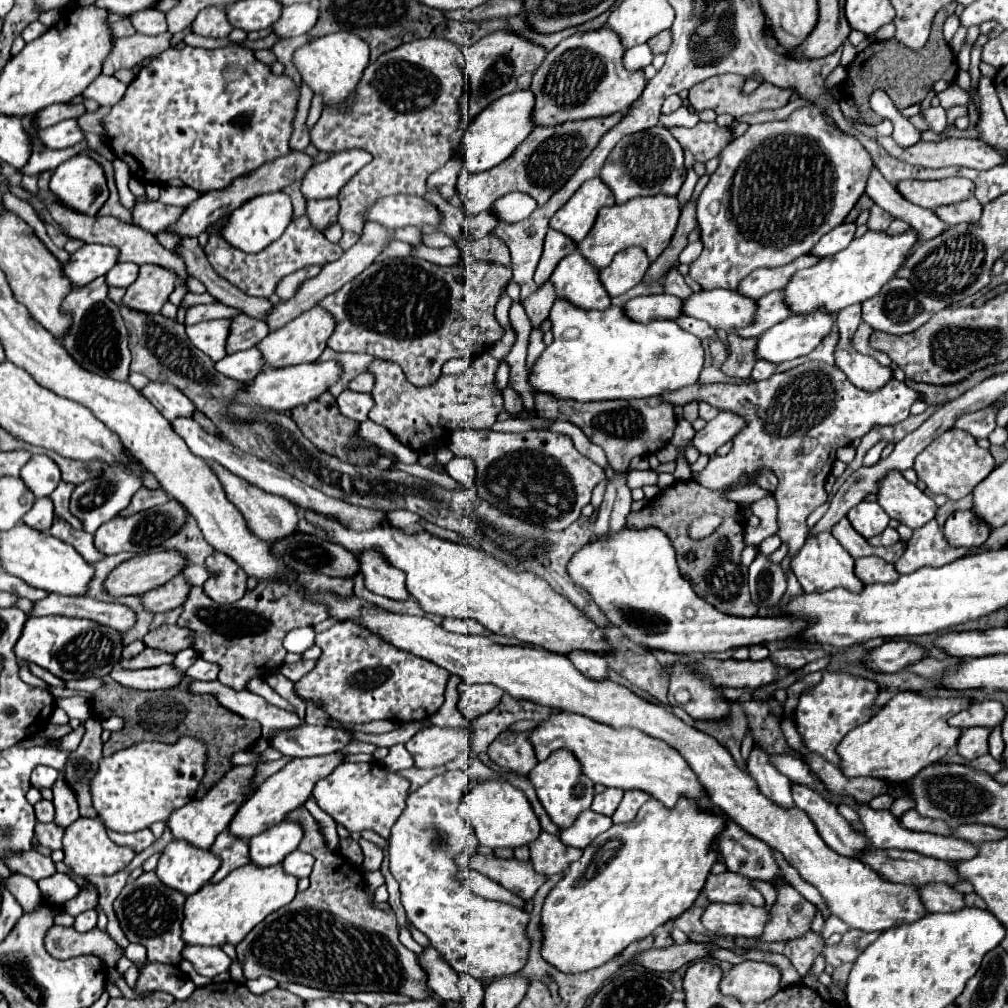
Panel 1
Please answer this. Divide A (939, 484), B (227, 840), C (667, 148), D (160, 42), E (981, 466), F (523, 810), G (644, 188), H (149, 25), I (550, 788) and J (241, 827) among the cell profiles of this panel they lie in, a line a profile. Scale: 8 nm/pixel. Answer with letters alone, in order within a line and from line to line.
A E
B
C G
D
F
H
I
J

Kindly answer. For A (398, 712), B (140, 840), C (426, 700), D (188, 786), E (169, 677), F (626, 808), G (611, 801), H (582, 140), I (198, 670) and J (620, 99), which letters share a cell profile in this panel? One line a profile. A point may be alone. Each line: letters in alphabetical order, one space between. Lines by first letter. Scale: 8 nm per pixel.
A C
B
D
E
F
G
H
I
J

